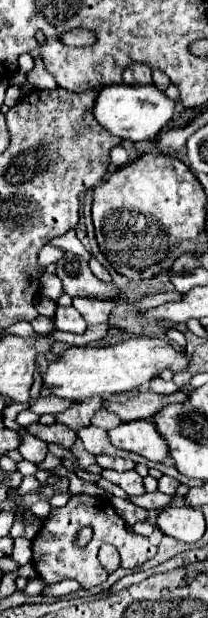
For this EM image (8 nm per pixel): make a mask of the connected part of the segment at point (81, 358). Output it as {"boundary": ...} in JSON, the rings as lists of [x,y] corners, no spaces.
{"boundary":[[[136,337],[136,339],[128,339],[116,345],[108,345],[108,347],[70,347],[62,353],[58,363],[50,363],[46,373],[42,375],[46,389],[56,395],[56,397],[66,397],[66,399],[76,399],[76,401],[84,401],[90,397],[102,397],[108,399],[110,395],[118,395],[118,393],[128,393],[128,391],[136,391],[140,385],[150,383],[154,377],[158,377],[162,371],[170,369],[172,373],[184,373],[190,367],[190,357],[174,347],[170,341],[164,339],[150,339],[150,337]]]}

